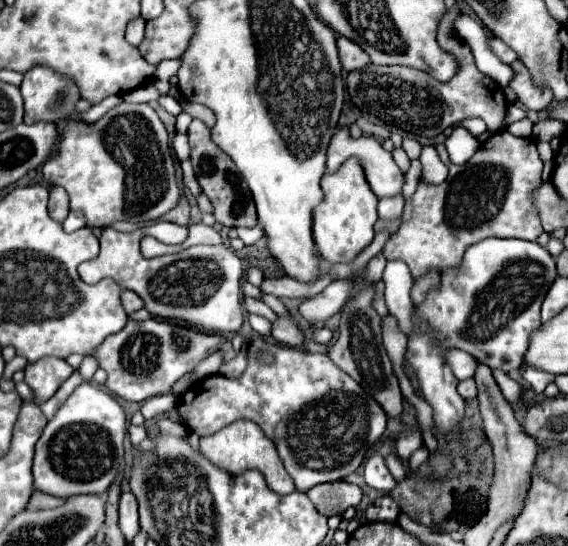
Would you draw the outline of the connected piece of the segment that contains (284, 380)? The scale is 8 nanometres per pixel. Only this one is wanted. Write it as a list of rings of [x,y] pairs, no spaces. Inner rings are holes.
[[[257,338],[251,340],[247,346],[247,362],[249,366],[239,378],[231,380],[215,374],[195,382],[183,396],[179,396],[177,410],[181,412],[185,424],[193,432],[197,432],[199,436],[207,436],[229,426],[239,418],[245,418],[259,424],[261,430],[271,440],[275,440],[275,428],[283,420],[283,446],[277,446],[277,450],[299,492],[307,492],[315,484],[343,480],[359,468],[365,452],[369,450],[367,444],[373,446],[387,426],[387,414],[375,402],[375,398],[361,392],[361,386],[349,374],[339,370],[329,360],[327,354],[311,354],[311,352],[279,346],[275,340]],[[261,352],[269,352],[273,356],[273,362],[265,364],[259,358]]]

